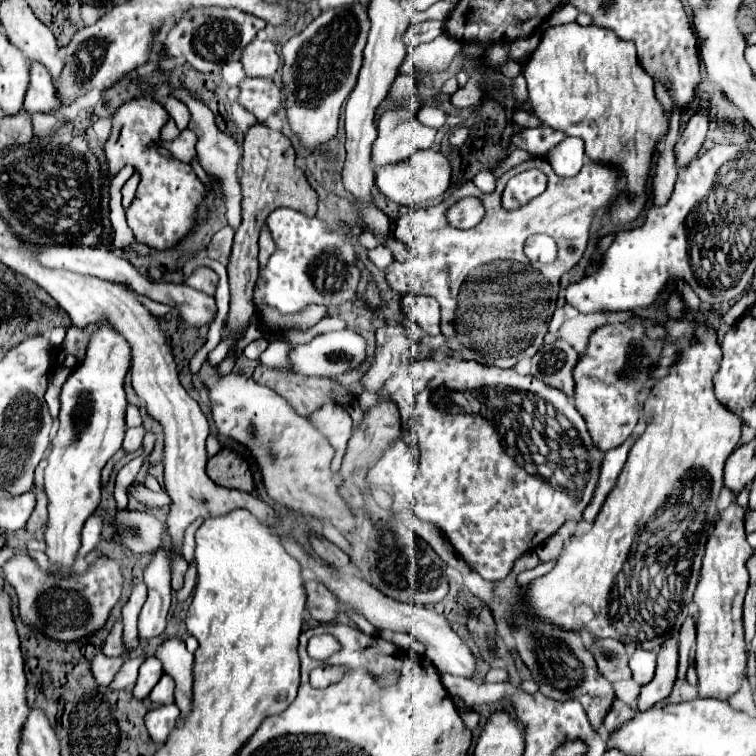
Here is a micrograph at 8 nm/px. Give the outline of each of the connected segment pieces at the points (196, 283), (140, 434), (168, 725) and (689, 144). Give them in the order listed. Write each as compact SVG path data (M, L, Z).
M200 266L194 270L194 274L186 280L188 286L200 290L200 292L206 292L208 296L214 296L216 292L216 284L218 284L218 274L212 270L212 268L206 268L206 266Z
M138 426L138 428L128 428L126 430L126 438L124 438L124 444L122 444L122 450L128 454L128 452L134 452L142 446L142 438L144 438L144 428Z
M170 704L170 706L158 706L154 710L150 710L144 718L144 724L146 724L146 730L150 734L150 738L156 742L156 744L164 744L168 734L172 732L172 728L176 726L180 718L180 710L176 704Z
M700 108L688 122L688 126L684 128L680 140L674 146L674 154L676 154L676 166L684 168L688 166L700 152L704 136L708 130L708 110Z

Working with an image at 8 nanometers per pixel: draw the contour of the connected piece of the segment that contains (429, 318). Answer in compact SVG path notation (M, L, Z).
M416 292L404 294L402 310L406 318L422 328L428 336L440 336L440 308L434 298Z

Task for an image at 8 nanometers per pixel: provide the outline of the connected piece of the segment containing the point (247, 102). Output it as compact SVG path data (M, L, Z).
M244 78L240 82L238 102L256 116L258 122L264 122L270 114L278 112L282 102L280 88L268 78Z

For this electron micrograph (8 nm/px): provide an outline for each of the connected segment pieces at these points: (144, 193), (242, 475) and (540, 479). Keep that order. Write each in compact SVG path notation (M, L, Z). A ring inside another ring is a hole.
M138 96L132 98L128 102L124 102L112 116L112 124L120 124L120 134L114 140L104 144L104 154L106 154L106 162L108 162L108 176L114 178L122 166L130 164L134 166L134 170L140 174L140 184L136 190L136 196L132 200L132 204L126 210L126 222L136 238L136 242L142 242L154 250L170 250L178 244L180 238L184 238L190 228L196 224L196 216L198 216L198 206L204 202L206 198L206 188L202 186L202 182L198 180L198 176L194 174L190 164L184 164L180 160L172 160L172 158L164 158L158 152L158 140L160 140L160 130L162 126L170 120L166 108L156 102L154 98L146 98L146 96Z
M222 448L216 456L208 458L206 474L224 488L236 488L242 492L254 492L256 482L250 464L230 448Z
M446 356L444 360L412 362L410 378L416 398L410 422L418 434L422 454L418 476L420 494L414 498L414 514L420 520L436 524L472 570L476 570L486 580L502 580L524 552L544 544L544 540L556 534L566 520L582 520L582 510L590 502L598 482L602 454L592 444L584 418L578 414L566 394L546 386L544 382L538 382L534 376L522 376L516 370L502 370L452 356ZM478 388L484 388L484 402L468 402L466 394ZM532 396L550 402L560 414L566 414L566 418L574 422L580 438L578 444L582 446L582 452L576 456L576 460L574 456L548 458L540 452L530 452L524 438L524 430L528 428L524 428L518 420L532 420Z

